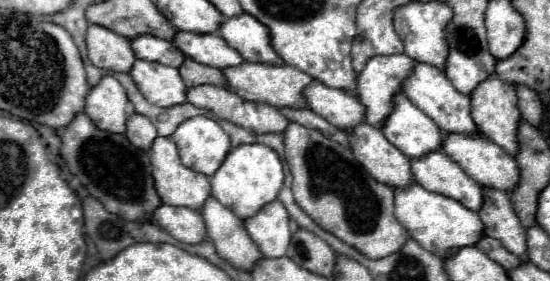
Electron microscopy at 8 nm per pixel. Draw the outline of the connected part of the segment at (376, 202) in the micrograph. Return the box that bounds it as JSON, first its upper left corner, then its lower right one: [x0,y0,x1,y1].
[284,123,408,259]

